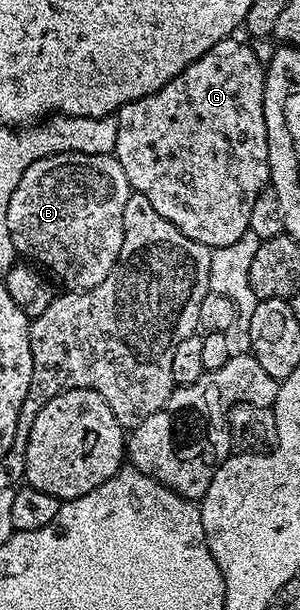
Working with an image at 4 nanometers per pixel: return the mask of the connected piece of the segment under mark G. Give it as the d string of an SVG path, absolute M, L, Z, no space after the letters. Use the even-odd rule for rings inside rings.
M232 36L215 43L215 47L211 47L202 57L195 59L183 71L179 71L179 75L170 79L162 89L149 93L146 97L140 97L138 101L122 105L115 114L119 123L119 139L115 139L113 153L127 175L130 190L143 194L151 202L151 207L155 207L155 211L159 211L159 215L163 215L163 219L167 219L175 227L179 227L179 231L183 231L183 235L187 235L187 239L195 239L195 243L206 245L211 251L235 243L245 232L249 231L251 207L255 203L255 195L259 195L262 189L270 184L267 123L265 122L267 69L266 66L265 69L261 66L261 61L253 54L251 46L244 45L243 42L237 40L236 36Z

